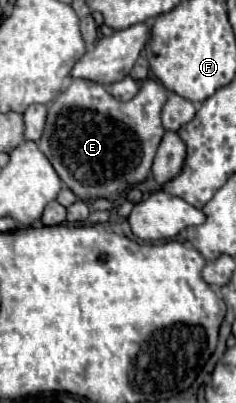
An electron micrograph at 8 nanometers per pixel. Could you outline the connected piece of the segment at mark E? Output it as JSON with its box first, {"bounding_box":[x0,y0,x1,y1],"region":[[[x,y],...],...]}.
{"bounding_box":[38,79,168,201],"region":[[[74,79],[70,87],[50,103],[48,107],[48,121],[46,129],[42,133],[42,139],[38,141],[40,151],[50,159],[52,167],[60,175],[60,179],[74,191],[74,195],[82,201],[94,201],[94,199],[108,199],[116,201],[120,199],[130,187],[140,185],[148,179],[156,149],[162,141],[164,127],[160,123],[160,111],[168,99],[166,87],[156,79],[142,81],[140,93],[130,101],[118,101],[114,99],[104,85]]]}

